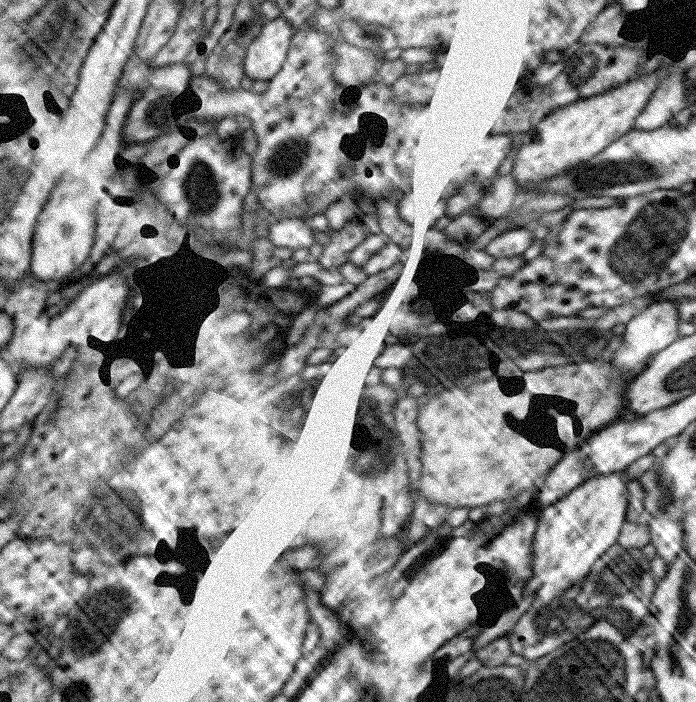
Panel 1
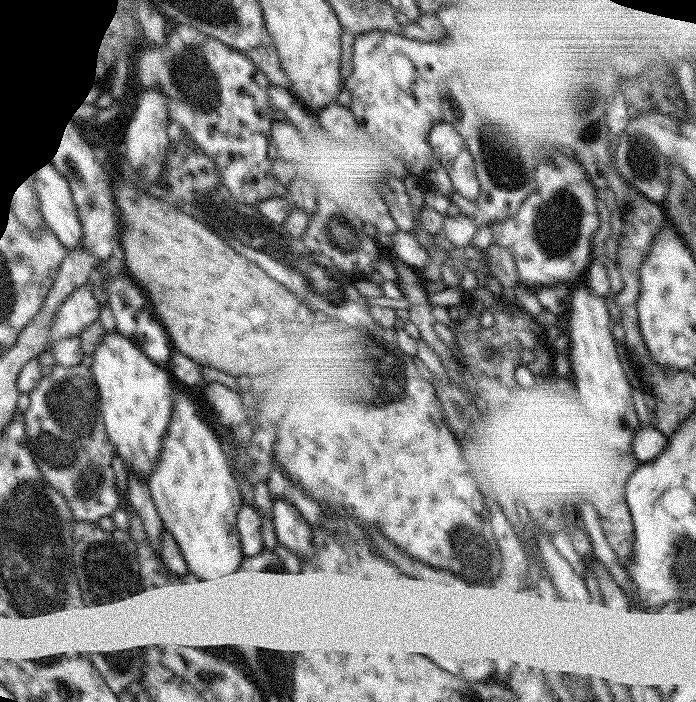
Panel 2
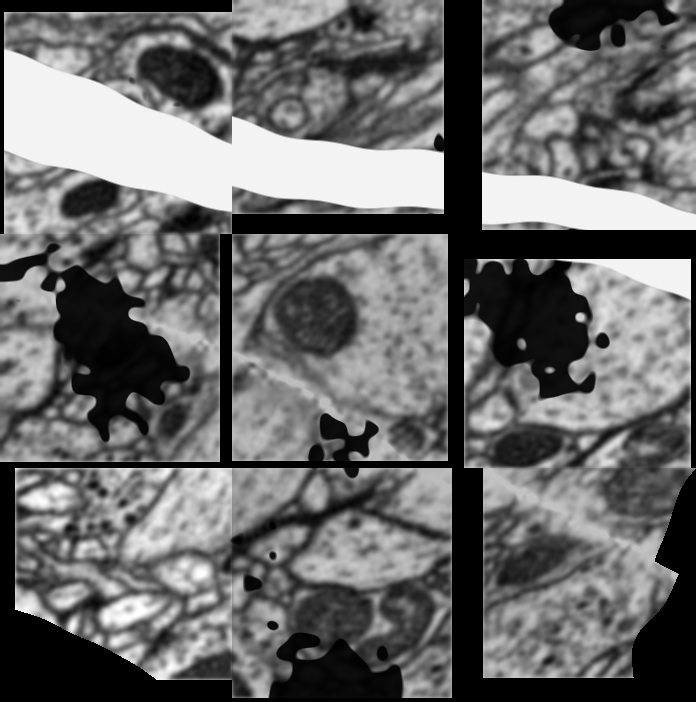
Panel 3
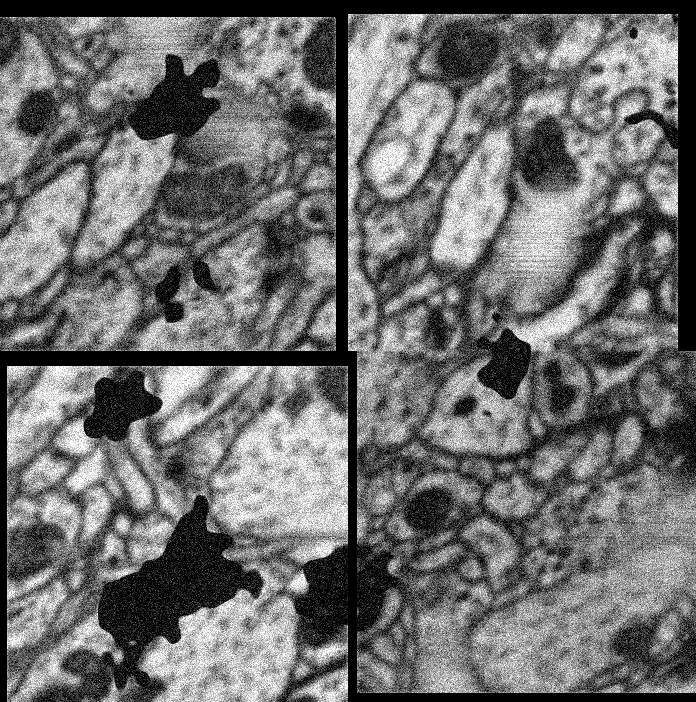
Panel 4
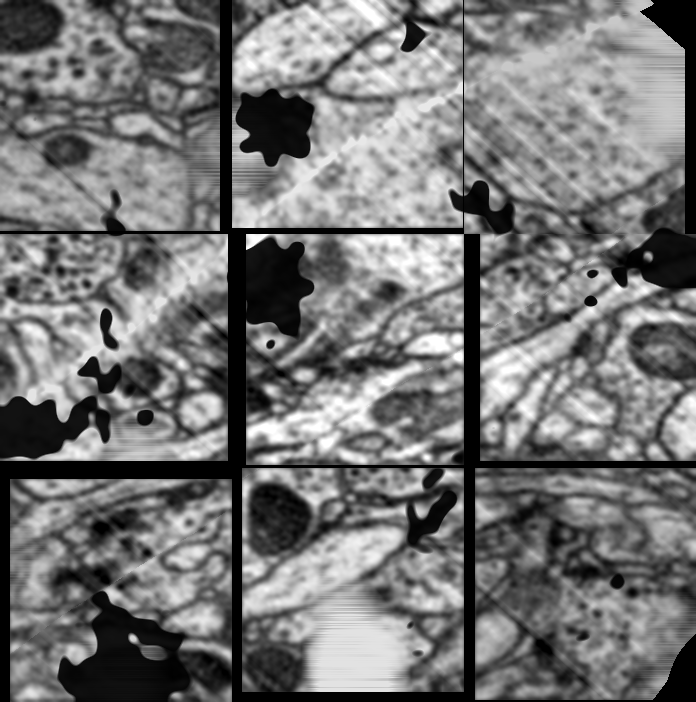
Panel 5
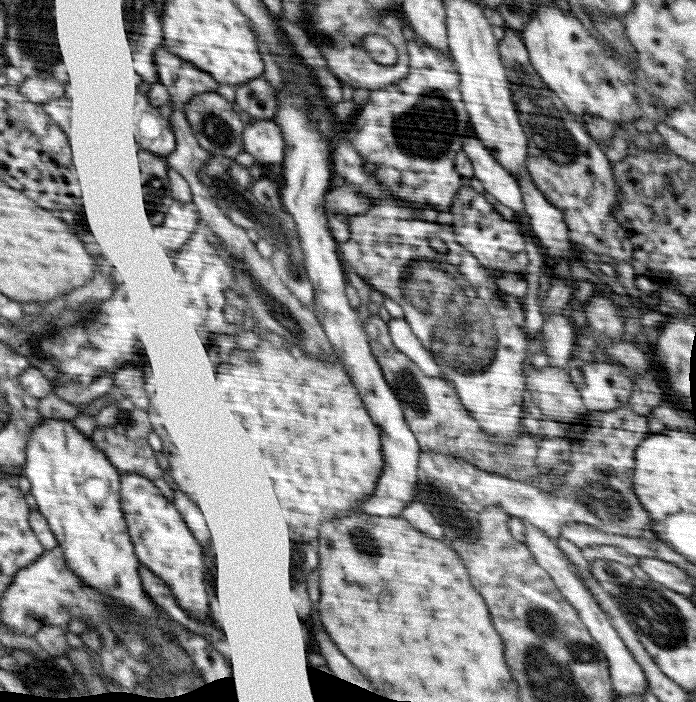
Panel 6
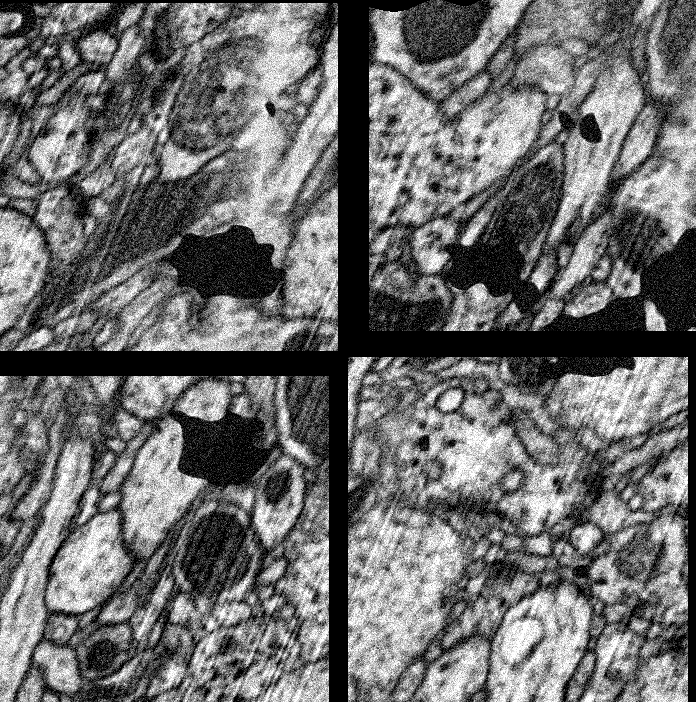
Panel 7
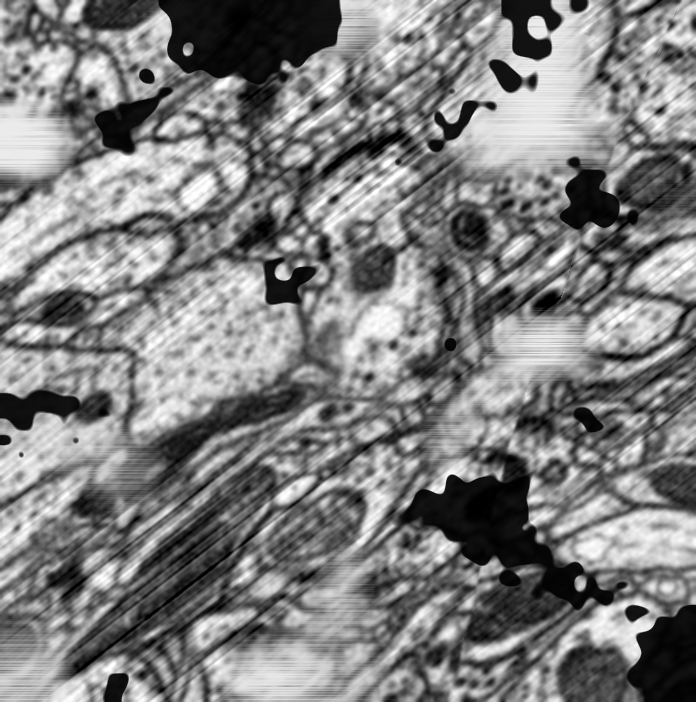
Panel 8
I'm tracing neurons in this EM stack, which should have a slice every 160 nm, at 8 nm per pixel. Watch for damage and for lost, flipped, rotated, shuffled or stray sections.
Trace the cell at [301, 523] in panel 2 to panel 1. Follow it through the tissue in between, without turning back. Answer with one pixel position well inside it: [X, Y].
[339, 582]

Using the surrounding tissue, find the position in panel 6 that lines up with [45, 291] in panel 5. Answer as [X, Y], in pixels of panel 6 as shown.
[37, 119]

